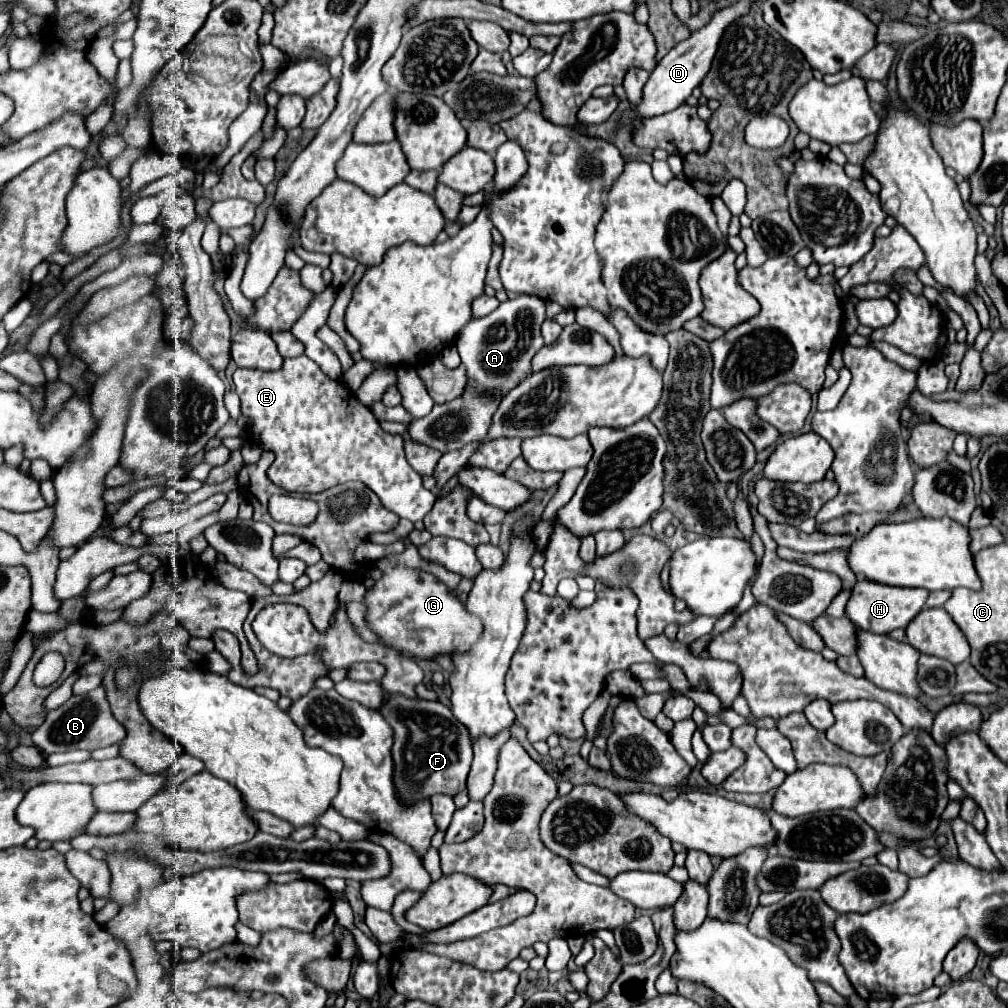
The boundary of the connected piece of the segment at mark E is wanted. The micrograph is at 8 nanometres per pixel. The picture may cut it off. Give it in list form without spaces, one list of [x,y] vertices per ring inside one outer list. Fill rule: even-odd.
[[[307,355],[285,359],[283,367],[277,371],[237,369],[233,373],[233,381],[241,399],[241,413],[251,417],[249,437],[263,449],[275,453],[275,463],[267,471],[275,485],[297,493],[321,493],[345,481],[361,481],[381,499],[385,509],[391,509],[401,519],[415,523],[433,509],[437,497],[433,491],[423,487],[419,473],[413,471],[413,467],[407,463],[403,437],[385,433],[379,421],[373,417],[371,409],[365,407],[351,389],[345,389],[341,381],[329,381],[321,373],[319,365]],[[357,463],[367,463],[369,469],[357,469]]]

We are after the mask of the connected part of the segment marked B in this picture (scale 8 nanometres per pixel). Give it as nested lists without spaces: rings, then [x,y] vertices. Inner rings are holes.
[[[93,689],[93,693],[71,697],[67,703],[63,703],[59,709],[47,713],[45,721],[31,733],[31,739],[35,747],[39,747],[43,753],[57,753],[57,751],[73,751],[73,749],[101,749],[119,743],[125,737],[125,729],[121,723],[113,717],[105,689]]]

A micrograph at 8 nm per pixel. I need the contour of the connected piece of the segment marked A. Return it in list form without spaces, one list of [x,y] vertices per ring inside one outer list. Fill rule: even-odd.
[[[517,295],[501,303],[493,313],[471,319],[455,339],[461,363],[467,369],[469,385],[465,391],[417,421],[411,421],[409,437],[421,441],[441,453],[455,451],[467,443],[481,441],[489,433],[493,413],[499,409],[501,399],[531,375],[533,357],[545,347],[541,337],[541,323],[545,321],[545,301],[533,295]],[[499,393],[499,395],[497,395]]]

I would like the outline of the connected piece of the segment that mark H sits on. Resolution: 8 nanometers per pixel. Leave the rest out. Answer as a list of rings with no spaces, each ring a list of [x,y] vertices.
[[[861,579],[851,591],[849,603],[845,607],[845,615],[855,623],[855,627],[863,631],[875,631],[879,635],[887,635],[893,629],[907,627],[909,621],[923,609],[927,595],[929,595],[927,589],[891,587],[891,585],[881,585],[881,583]]]

